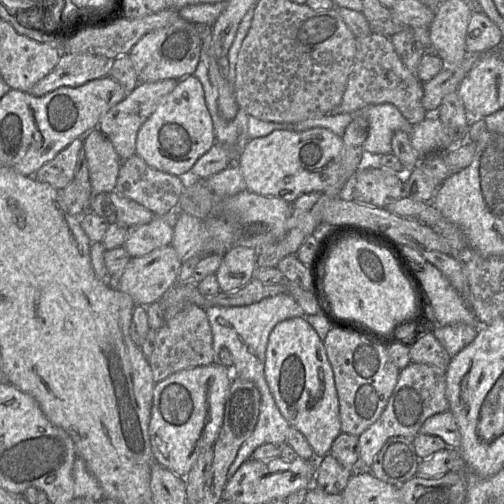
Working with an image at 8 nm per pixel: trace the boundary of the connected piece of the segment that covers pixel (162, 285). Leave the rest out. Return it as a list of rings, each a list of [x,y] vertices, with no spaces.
[[[172,245],[157,248],[139,257],[131,258],[118,277],[114,277],[114,287],[129,294],[136,305],[147,306],[158,302],[178,281],[181,260]]]

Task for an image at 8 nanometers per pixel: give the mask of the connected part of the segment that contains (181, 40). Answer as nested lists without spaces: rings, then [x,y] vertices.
[[[181,18],[161,29],[144,35],[131,49],[129,56],[134,64],[138,82],[156,82],[193,75],[201,53],[201,39],[195,23]]]

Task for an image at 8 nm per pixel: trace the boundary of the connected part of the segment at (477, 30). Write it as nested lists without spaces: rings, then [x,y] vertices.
[[[475,10],[470,17],[465,37],[467,53],[493,51],[501,42],[500,29],[481,10]]]

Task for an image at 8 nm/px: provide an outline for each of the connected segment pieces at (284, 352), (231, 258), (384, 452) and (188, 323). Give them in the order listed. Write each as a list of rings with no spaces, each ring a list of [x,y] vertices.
[[[293,317],[275,325],[268,339],[264,373],[280,412],[291,427],[296,428],[305,436],[313,449],[314,457],[323,458],[330,453],[334,440],[342,432],[339,398],[333,369],[328,360],[324,343],[304,317]]]
[[[234,246],[222,256],[215,273],[220,291],[232,291],[254,278],[256,251],[253,248]]]
[[[394,436],[385,442],[369,471],[384,482],[400,486],[416,476],[421,460],[415,451],[413,438]]]
[[[187,305],[156,332],[155,349],[148,358],[155,383],[181,370],[211,364],[213,360],[213,335],[206,309],[196,305]]]

